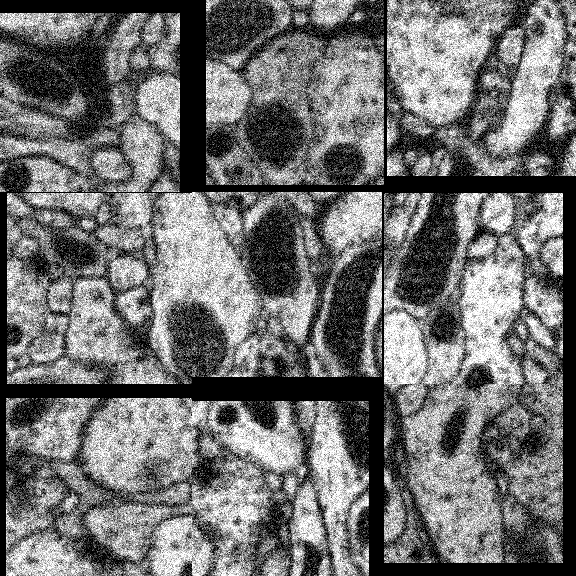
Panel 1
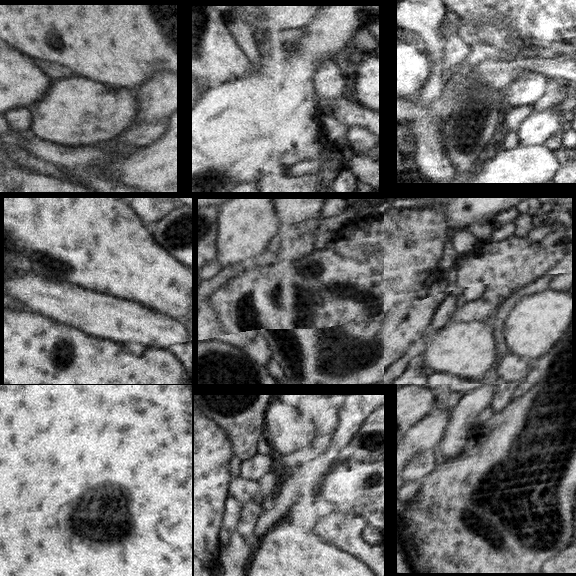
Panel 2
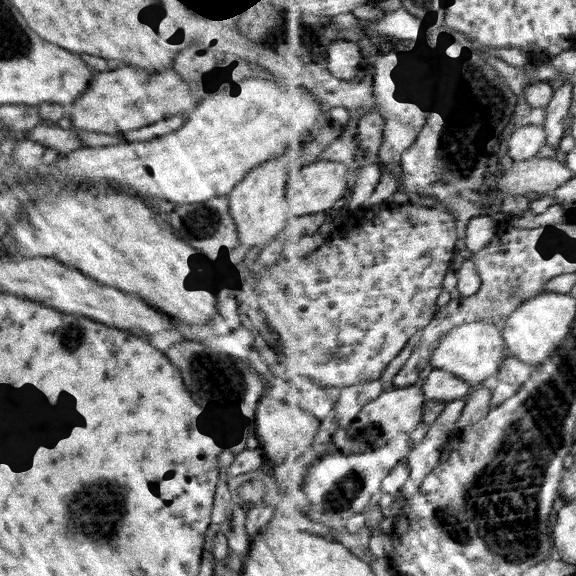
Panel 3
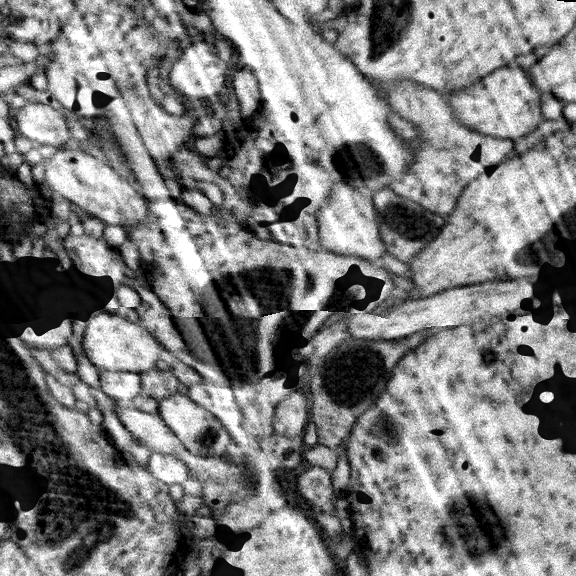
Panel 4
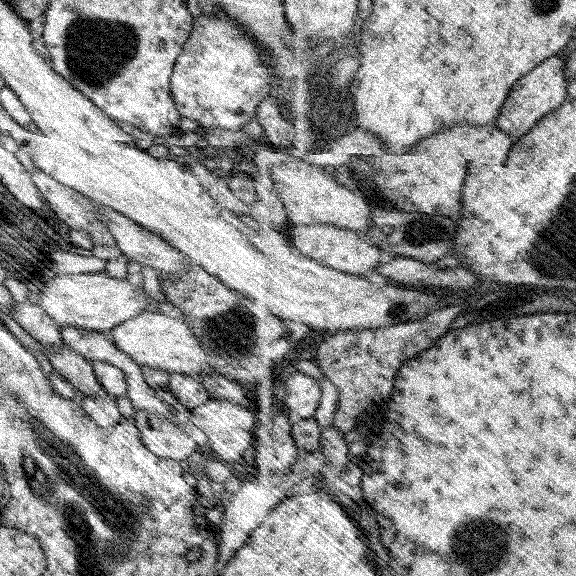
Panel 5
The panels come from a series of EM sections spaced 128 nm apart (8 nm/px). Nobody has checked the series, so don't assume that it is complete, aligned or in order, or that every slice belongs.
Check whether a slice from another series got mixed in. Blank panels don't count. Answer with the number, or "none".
1

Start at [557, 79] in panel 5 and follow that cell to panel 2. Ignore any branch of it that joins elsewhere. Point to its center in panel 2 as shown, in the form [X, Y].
[78, 112]

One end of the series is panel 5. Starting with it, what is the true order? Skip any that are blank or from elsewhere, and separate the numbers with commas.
5, 4, 2, 3

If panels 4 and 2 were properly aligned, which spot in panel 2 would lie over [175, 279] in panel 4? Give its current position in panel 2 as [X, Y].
[401, 288]

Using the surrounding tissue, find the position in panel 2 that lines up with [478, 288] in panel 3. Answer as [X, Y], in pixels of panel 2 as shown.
[485, 290]

